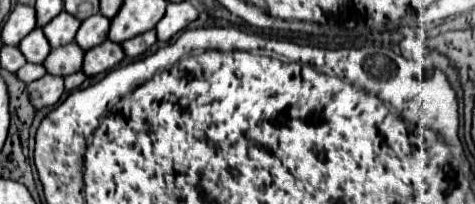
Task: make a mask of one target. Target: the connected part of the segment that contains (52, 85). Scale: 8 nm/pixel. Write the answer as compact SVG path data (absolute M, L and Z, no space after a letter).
M45 74L43 78L39 78L27 86L27 94L29 94L29 102L33 104L35 110L49 108L63 94L63 78Z

